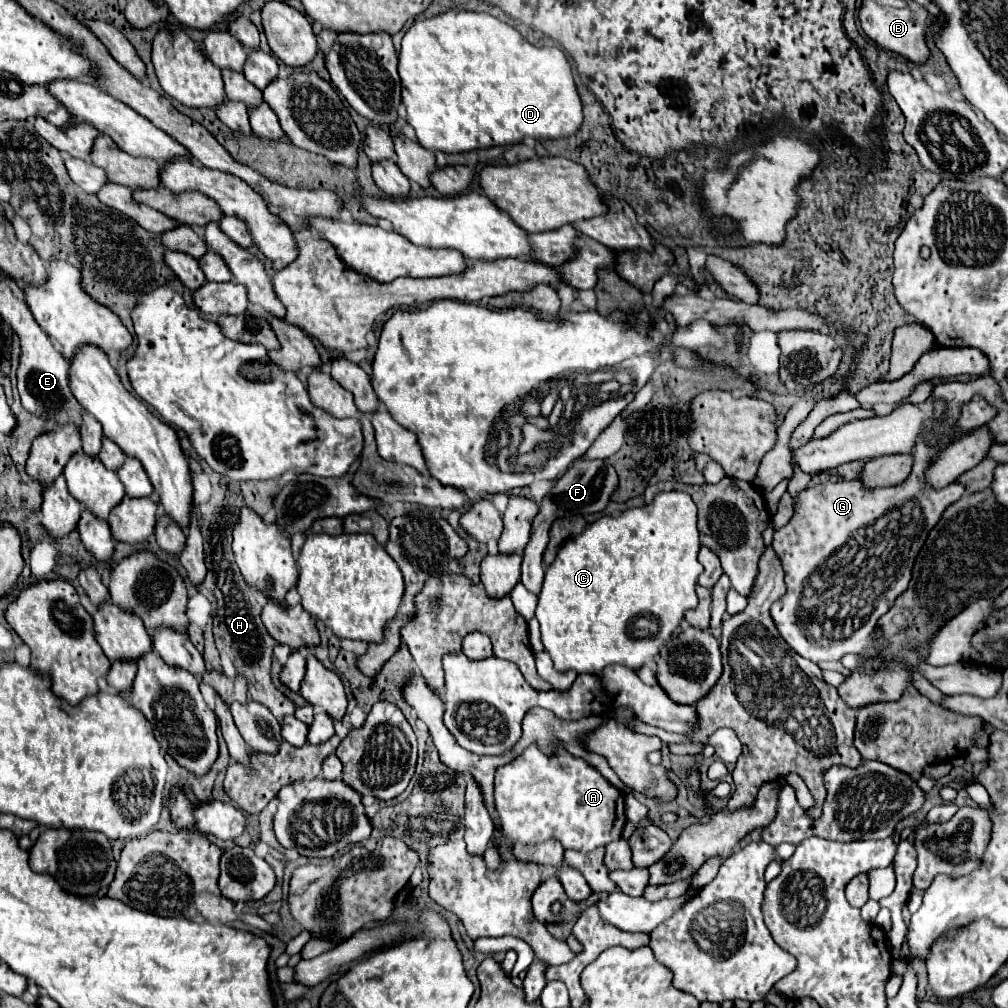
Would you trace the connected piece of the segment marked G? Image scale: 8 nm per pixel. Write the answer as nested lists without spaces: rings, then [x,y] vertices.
[[[948,440],[936,446],[918,444],[912,454],[916,458],[912,474],[898,486],[866,490],[858,480],[824,482],[798,494],[794,516],[786,526],[774,532],[772,540],[772,548],[782,560],[786,594],[776,600],[770,610],[780,636],[794,652],[818,664],[826,660],[840,660],[850,652],[860,654],[870,648],[870,634],[874,632],[878,618],[886,614],[896,596],[908,588],[914,558],[924,546],[928,532],[936,526],[942,512],[964,492],[962,484],[950,484],[942,490],[932,490],[924,484],[924,468],[946,444]]]

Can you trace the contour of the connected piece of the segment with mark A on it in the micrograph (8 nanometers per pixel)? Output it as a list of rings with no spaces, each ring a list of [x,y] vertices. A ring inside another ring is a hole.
[[[558,740],[554,754],[542,752],[536,744],[528,746],[524,754],[510,764],[498,766],[494,778],[494,804],[500,818],[492,842],[502,860],[512,854],[512,844],[540,844],[560,840],[568,850],[592,852],[622,838],[626,824],[624,794],[614,788],[592,764],[572,756]]]

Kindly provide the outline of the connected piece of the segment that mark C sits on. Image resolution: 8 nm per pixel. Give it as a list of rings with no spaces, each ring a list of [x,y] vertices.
[[[662,492],[648,506],[630,508],[616,518],[602,516],[582,534],[564,542],[556,560],[546,568],[536,606],[542,644],[554,660],[556,670],[600,674],[612,664],[638,670],[646,662],[652,662],[660,654],[660,646],[672,638],[684,614],[698,606],[694,588],[704,570],[698,562],[698,550],[696,504],[686,492]]]

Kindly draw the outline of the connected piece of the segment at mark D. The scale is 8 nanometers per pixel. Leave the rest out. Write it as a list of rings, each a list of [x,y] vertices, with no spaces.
[[[448,10],[436,18],[414,22],[402,38],[398,74],[402,78],[406,120],[416,130],[420,144],[434,152],[460,154],[478,148],[512,146],[526,136],[534,140],[566,138],[576,134],[584,120],[582,98],[562,50],[532,46],[518,30],[490,14]]]

